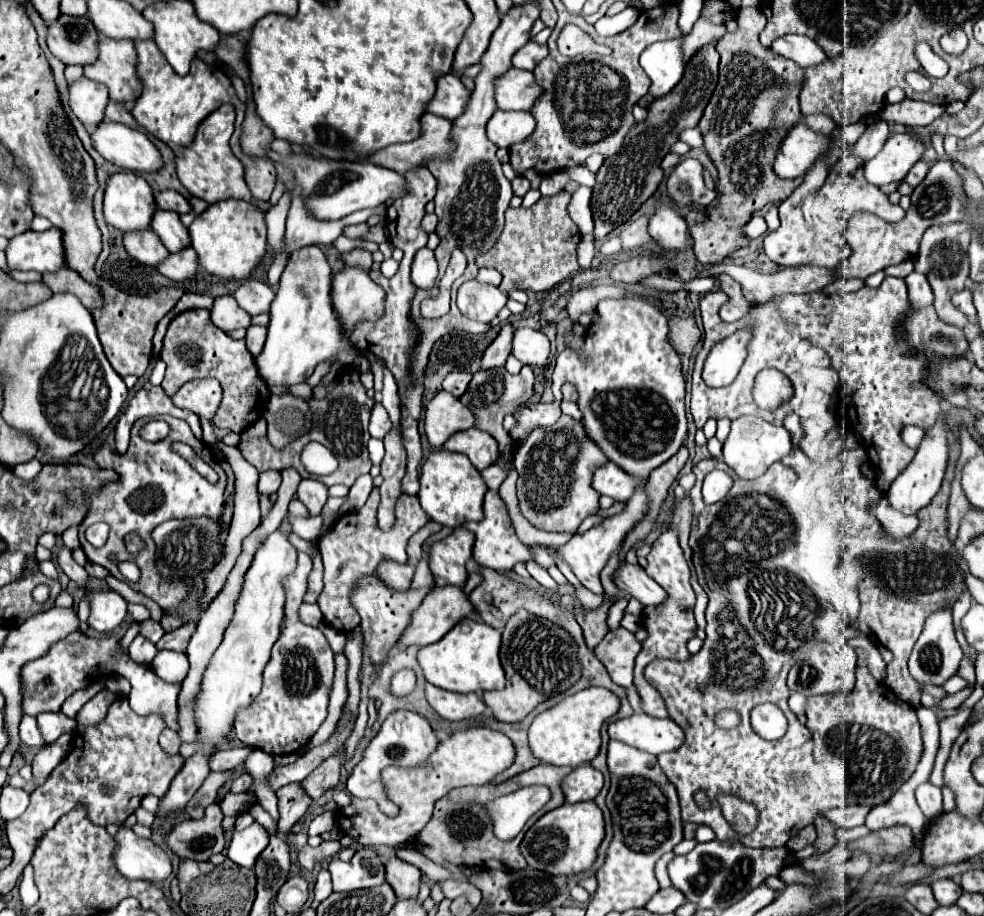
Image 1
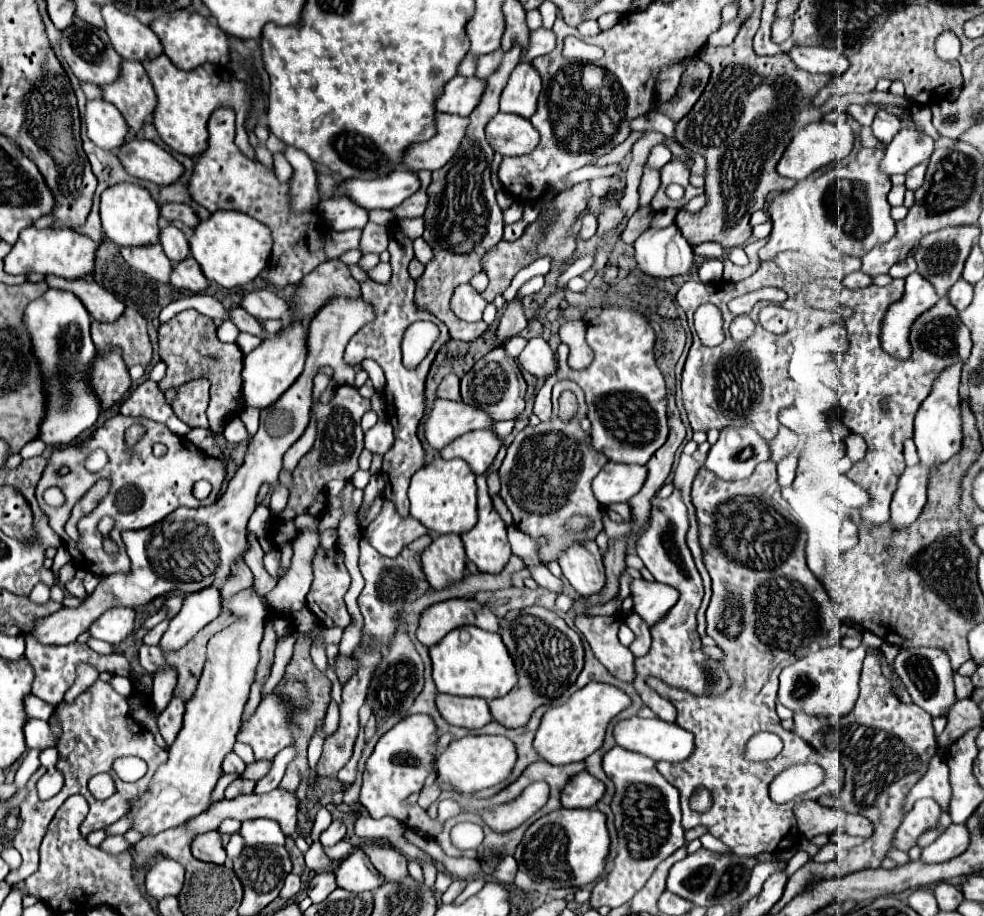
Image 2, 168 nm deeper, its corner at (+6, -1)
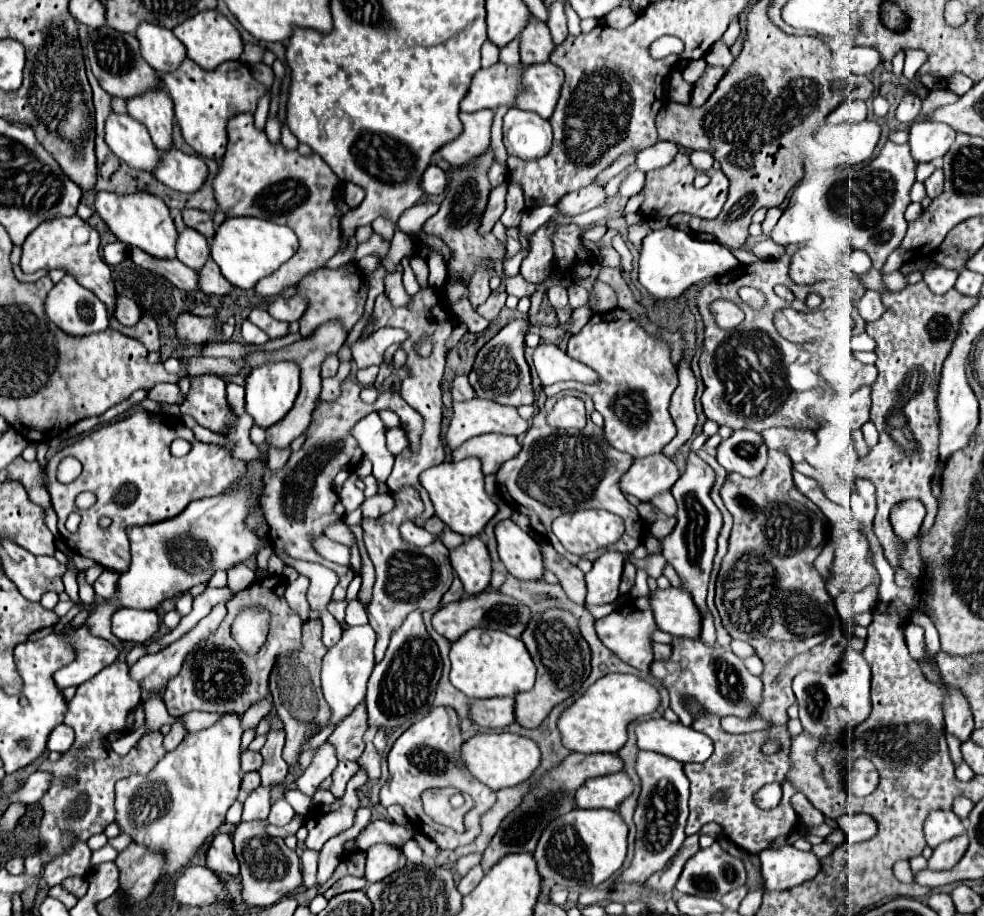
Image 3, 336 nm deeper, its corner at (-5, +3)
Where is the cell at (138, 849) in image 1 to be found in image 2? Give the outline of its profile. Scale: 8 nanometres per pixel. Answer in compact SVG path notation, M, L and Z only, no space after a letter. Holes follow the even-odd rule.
M155 858L151 868L147 870L147 894L155 900L163 900L167 896L179 896L185 882L185 868L171 858Z

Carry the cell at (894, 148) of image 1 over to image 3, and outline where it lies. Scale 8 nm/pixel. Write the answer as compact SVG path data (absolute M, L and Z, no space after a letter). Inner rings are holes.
M916 120L910 128L910 150L916 162L934 162L948 152L956 130L932 120Z

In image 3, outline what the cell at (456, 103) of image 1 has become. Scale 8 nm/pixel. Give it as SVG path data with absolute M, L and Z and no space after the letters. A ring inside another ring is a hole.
M500 62L490 68L480 68L460 102L460 110L478 112L484 108L498 108L500 104L514 106L514 98L520 90L520 72L522 66L508 68Z

